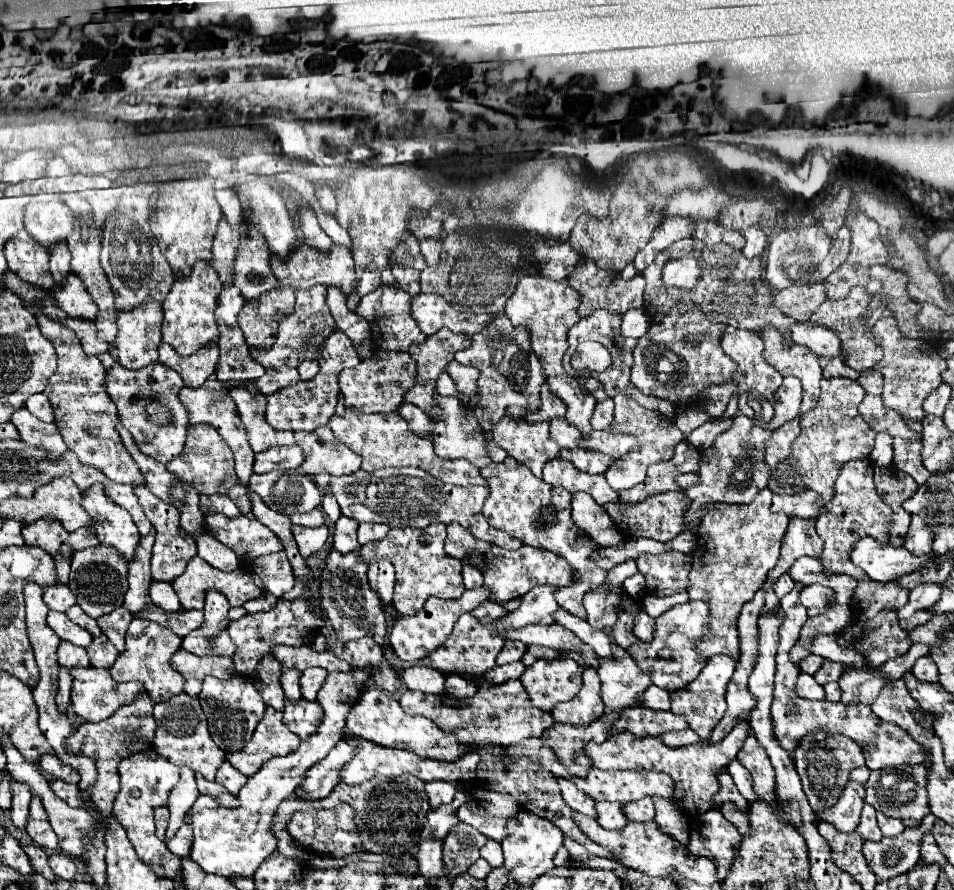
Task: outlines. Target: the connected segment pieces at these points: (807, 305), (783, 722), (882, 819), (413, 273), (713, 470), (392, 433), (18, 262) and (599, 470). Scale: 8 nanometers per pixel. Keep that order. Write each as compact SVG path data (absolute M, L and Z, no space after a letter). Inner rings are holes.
M821 282L815 284L795 284L787 290L775 294L773 304L787 316L797 322L807 322L811 314L825 302L825 286Z
M797 584L795 590L791 590L787 596L781 598L781 608L785 610L785 622L779 630L781 634L781 644L777 652L777 672L775 672L775 692L773 692L773 704L771 704L771 722L773 722L773 734L779 740L781 748L789 752L791 758L795 758L795 748L803 740L803 736L823 730L829 734L841 734L851 738L855 744L861 746L867 768L869 770L881 770L881 768L891 768L891 766L901 766L901 764L919 764L923 762L923 752L921 744L917 744L903 728L895 724L887 724L881 718L877 718L871 712L869 704L857 702L857 704L843 704L843 702L829 702L823 704L821 700L807 700L797 696L795 684L799 676L799 668L789 660L789 650L795 646L801 626L807 620L807 610L799 604L799 592L803 584Z
M877 814L877 822L879 822L883 836L897 836L903 832L903 822L897 818L887 818L883 814Z
M393 264L391 272L393 272L395 280L399 282L401 290L409 292L411 296L419 294L419 270L415 270L415 268L403 268L403 266Z
M743 414L733 418L733 428L725 430L725 434L717 436L715 444L703 452L699 462L699 476L701 482L697 486L691 486L685 490L685 494L691 498L691 506L685 514L687 526L695 528L701 522L701 510L709 504L725 502L725 504L751 504L755 496L767 488L771 478L771 468L763 460L761 444L771 436L773 430L757 428L755 424L749 430L749 418ZM725 454L725 460L723 460Z
M345 410L343 416L333 414L329 420L329 426L345 446L349 446L355 454L363 458L361 470L365 472L375 472L379 468L391 468L391 466L397 466L397 468L419 466L431 476L449 484L487 486L487 480L479 474L479 470L469 460L463 460L463 458L441 460L439 456L435 456L431 440L425 440L417 436L415 432L411 432L407 422L399 414L365 414L365 412Z
M29 236L25 240L9 240L5 244L5 256L9 270L15 272L23 282L47 292L53 290L55 282L49 272L49 252L35 244L35 240Z
M561 448L559 456L563 460L573 462L575 468L579 468L581 472L587 474L603 474L607 466L611 466L611 456L595 452L595 450L583 450L583 448Z

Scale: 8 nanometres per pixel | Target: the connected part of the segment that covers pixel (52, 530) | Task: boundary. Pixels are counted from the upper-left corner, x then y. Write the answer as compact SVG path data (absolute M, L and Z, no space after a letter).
M47 516L23 526L23 538L25 544L39 546L53 556L57 566L57 580L61 584L69 582L69 566L73 554L99 544L93 528L79 528L75 532L67 532L59 520Z

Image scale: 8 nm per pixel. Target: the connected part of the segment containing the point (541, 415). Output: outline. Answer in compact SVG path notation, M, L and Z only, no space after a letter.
M543 384L541 388L541 406L535 412L527 412L525 420L527 422L549 422L553 418L561 418L565 416L567 406L563 404L563 400L559 400L559 396L555 396L551 392L551 388L547 384Z

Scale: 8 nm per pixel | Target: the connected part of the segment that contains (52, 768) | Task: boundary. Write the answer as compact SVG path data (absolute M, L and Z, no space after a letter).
M45 754L45 756L39 760L39 764L41 764L41 768L43 768L47 774L51 774L51 776L55 776L55 778L61 778L61 780L65 780L65 782L69 782L69 784L79 784L79 780L81 780L81 776L79 776L77 770L73 770L69 764L61 762L61 760L59 760L57 756L53 756L53 754Z

